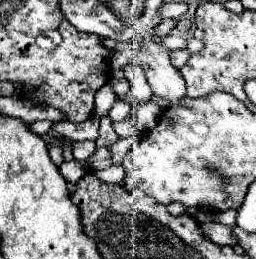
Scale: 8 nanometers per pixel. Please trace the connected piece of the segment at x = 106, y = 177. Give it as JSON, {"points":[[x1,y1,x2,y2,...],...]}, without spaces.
{"points":[[111,165,103,171,93,171,103,183,117,183,117,185,123,185,123,177,125,177,125,169,123,165]]}

